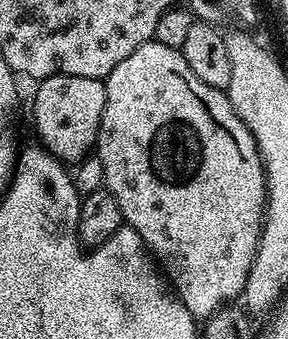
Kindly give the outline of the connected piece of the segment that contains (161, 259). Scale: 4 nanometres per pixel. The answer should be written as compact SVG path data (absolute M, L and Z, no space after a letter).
M155 38L147 44L138 46L130 58L122 58L118 66L104 80L106 90L106 106L102 110L100 129L96 135L94 145L94 156L100 159L100 172L104 175L103 187L114 194L118 202L118 210L122 210L125 225L140 235L145 249L154 257L155 263L162 269L167 283L174 289L176 296L190 310L190 314L196 317L197 321L203 322L208 317L225 306L231 305L232 300L243 293L246 286L246 278L250 274L250 266L254 262L254 254L258 250L260 241L260 225L264 222L264 201L267 195L267 188L264 185L264 164L260 160L258 148L250 130L238 118L234 106L228 101L228 94L225 89L206 86L186 66L186 58L180 53L179 48L162 46Z

